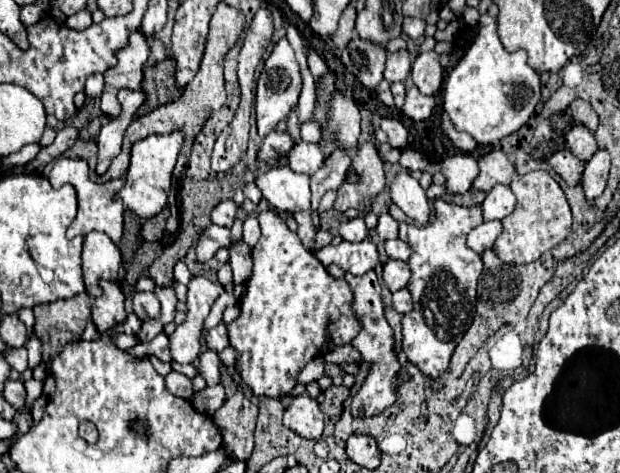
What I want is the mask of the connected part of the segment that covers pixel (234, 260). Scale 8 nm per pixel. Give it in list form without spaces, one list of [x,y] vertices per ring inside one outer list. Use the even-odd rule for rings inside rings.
[[[237,240],[229,248],[229,264],[233,268],[233,282],[235,284],[243,284],[251,276],[251,266],[253,266],[251,248],[243,240]]]

